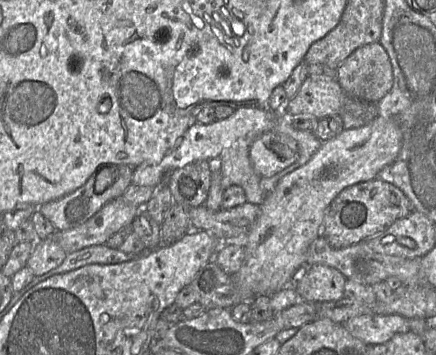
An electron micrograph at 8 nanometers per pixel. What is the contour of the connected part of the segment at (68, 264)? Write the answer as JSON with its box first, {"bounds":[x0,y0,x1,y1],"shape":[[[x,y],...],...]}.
{"bounds":[26,245,137,288],"shape":[[[94,245],[67,254],[63,262],[55,269],[42,276],[34,276],[34,280],[26,286],[32,288],[39,282],[56,274],[63,274],[90,264],[119,264],[135,259],[137,255],[126,254],[119,249],[112,249],[106,245]]]}

